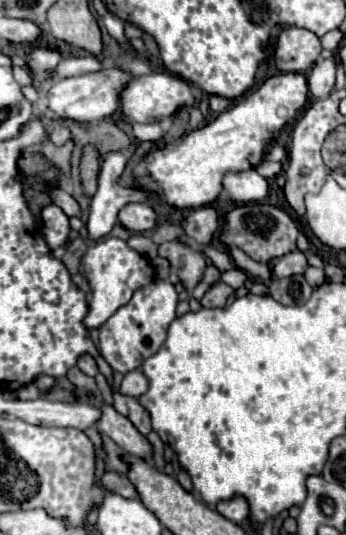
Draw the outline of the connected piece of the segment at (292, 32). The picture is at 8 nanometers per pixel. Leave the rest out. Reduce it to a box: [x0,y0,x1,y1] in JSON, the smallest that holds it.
[275,27,319,73]

